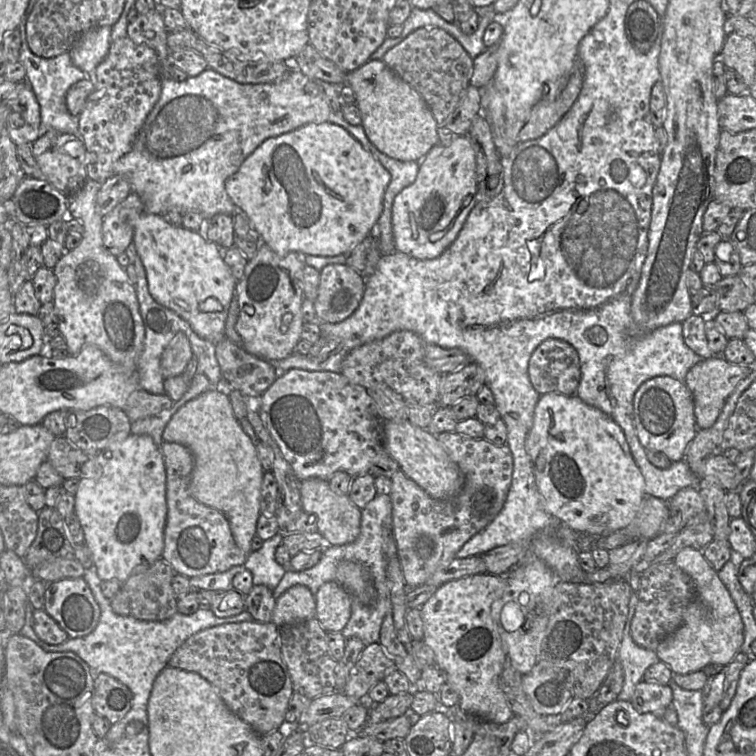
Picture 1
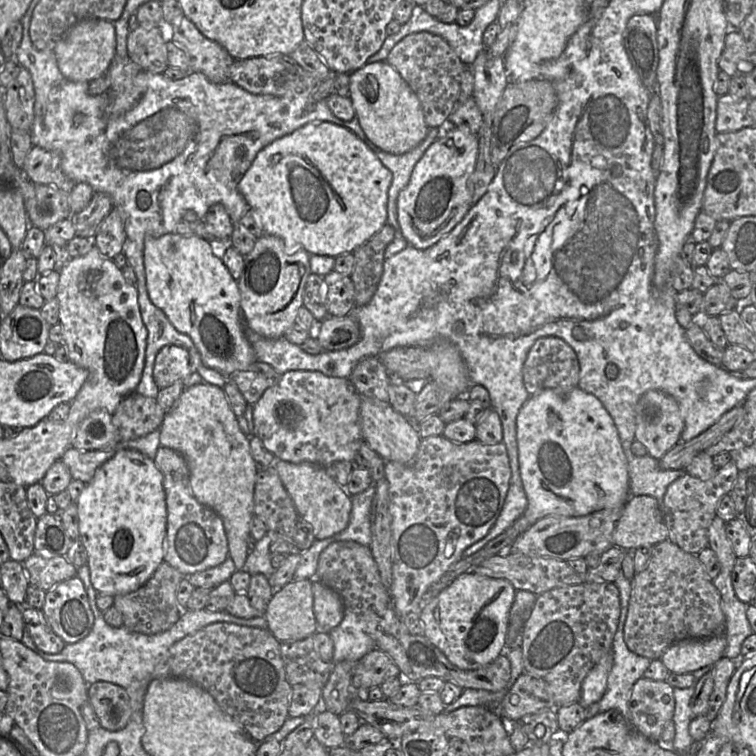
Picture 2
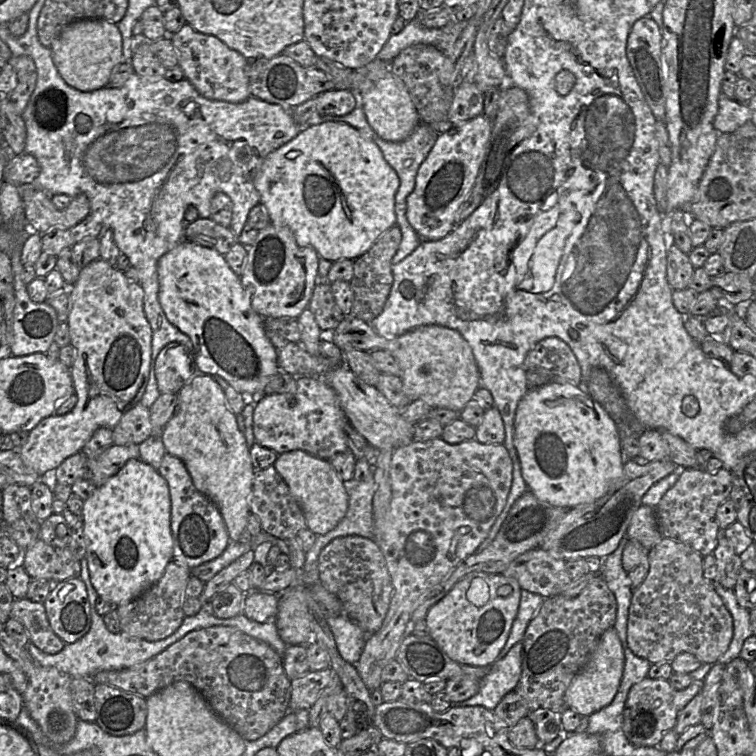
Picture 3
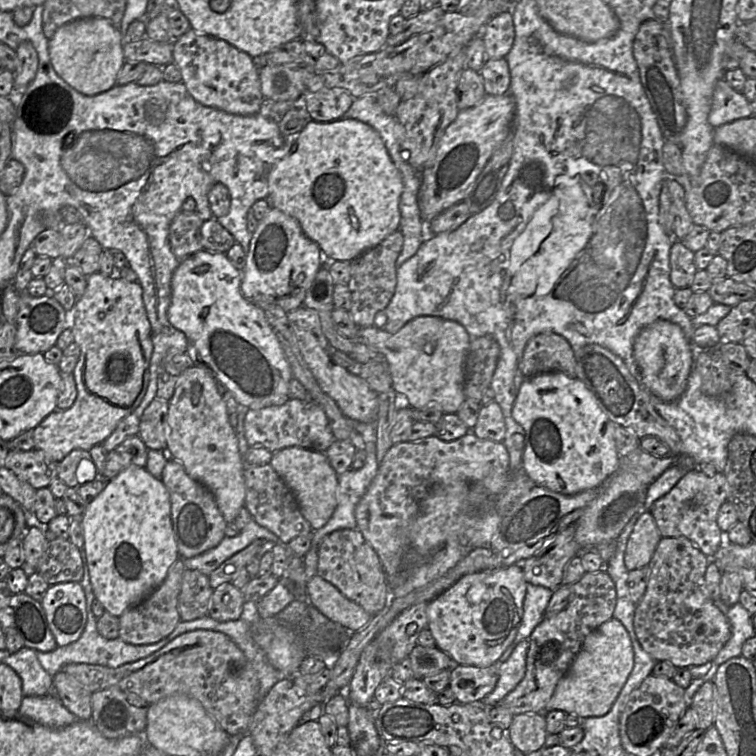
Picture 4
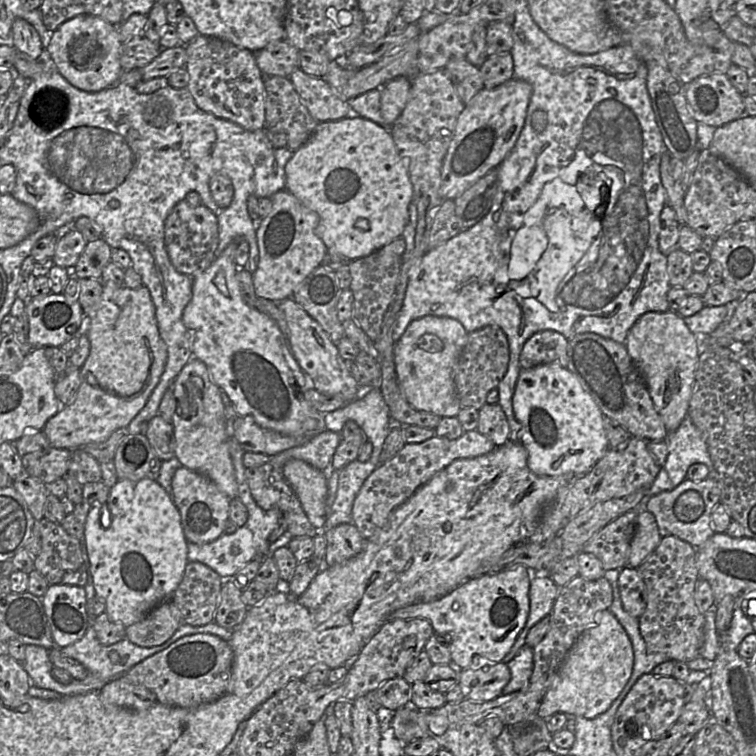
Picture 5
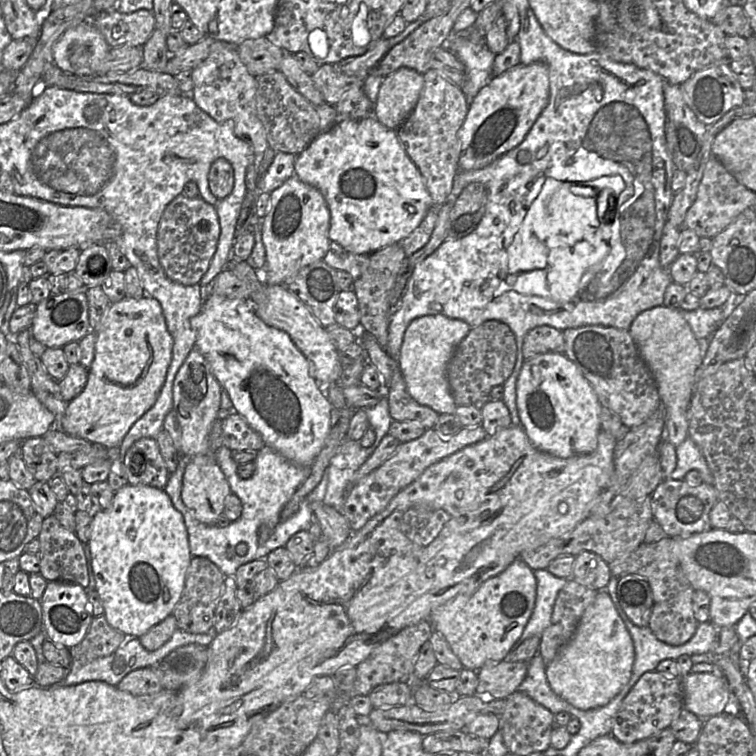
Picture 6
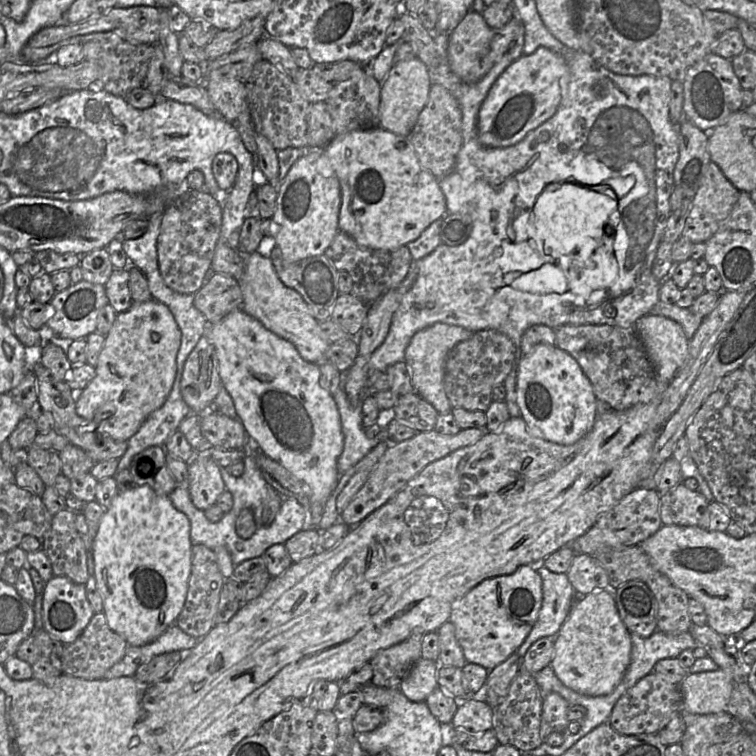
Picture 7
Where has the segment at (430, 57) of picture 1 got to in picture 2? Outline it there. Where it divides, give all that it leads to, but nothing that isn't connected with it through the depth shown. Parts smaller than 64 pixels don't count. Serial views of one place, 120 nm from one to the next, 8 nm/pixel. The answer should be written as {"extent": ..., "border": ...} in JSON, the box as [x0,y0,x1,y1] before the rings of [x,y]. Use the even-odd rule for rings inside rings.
{"extent":[386,31,468,127],"border":[[[426,31],[413,33],[392,48],[386,61],[398,71],[417,95],[427,126],[439,127],[445,123],[458,105],[462,75],[468,68],[447,41]]]}

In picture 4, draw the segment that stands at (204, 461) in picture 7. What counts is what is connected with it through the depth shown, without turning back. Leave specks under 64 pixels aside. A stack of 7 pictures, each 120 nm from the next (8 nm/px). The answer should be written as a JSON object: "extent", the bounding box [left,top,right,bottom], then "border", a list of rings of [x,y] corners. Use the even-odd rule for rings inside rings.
{"extent":[162,459,226,558],"border":[[[169,459],[163,469],[162,482],[170,494],[171,519],[180,557],[191,558],[217,546],[225,537],[226,521],[212,492],[193,480],[182,463]]]}

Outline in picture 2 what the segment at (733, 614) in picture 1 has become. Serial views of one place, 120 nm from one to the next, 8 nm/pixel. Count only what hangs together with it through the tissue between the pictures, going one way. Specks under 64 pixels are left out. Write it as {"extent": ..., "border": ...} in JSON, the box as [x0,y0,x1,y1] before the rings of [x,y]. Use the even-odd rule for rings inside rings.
{"extent":[660,635,727,674],"border":[[[725,635],[705,639],[684,639],[672,644],[660,658],[673,674],[693,673],[713,666],[724,657],[727,647]]]}

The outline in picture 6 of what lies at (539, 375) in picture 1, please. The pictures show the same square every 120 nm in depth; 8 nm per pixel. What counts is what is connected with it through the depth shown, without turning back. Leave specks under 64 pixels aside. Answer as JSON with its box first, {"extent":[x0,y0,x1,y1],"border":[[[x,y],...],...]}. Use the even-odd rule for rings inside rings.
{"extent":[523,325,566,360],"border":[[[548,325],[533,328],[523,344],[523,356],[527,360],[538,355],[554,352],[565,354],[566,342],[563,331]]]}

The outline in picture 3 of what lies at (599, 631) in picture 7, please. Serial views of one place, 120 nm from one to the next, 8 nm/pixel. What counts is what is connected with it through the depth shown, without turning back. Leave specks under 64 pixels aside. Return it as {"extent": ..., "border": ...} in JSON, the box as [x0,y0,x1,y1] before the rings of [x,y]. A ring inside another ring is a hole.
{"extent":[564,627,625,717],"border":[[[611,627],[600,636],[588,660],[567,688],[564,696],[565,708],[589,717],[609,705],[618,691],[624,663],[625,657],[620,638],[614,627]]]}

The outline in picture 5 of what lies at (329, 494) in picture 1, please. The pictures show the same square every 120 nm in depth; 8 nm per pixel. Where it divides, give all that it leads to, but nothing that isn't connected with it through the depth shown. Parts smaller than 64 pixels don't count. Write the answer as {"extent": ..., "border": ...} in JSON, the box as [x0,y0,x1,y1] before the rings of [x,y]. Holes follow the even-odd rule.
{"extent":[282,459,327,529],"border":[[[291,459],[282,469],[285,480],[297,495],[305,514],[316,529],[323,529],[327,518],[327,478],[323,471],[303,460]]]}

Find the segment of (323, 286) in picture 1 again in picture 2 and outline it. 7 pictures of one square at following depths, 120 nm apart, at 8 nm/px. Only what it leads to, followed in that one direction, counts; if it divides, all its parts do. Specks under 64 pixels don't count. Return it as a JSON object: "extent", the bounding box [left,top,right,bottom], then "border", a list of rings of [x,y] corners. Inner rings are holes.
{"extent":[323,270,355,317],"border":[[[335,270],[323,277],[326,283],[328,315],[343,317],[350,314],[355,307],[355,289],[351,278]]]}

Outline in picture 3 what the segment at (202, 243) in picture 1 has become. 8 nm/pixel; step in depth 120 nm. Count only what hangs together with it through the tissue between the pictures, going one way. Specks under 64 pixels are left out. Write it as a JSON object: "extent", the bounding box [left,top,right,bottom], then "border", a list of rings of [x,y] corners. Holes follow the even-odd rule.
{"extent":[157,239,280,398],"border":[[[183,239],[159,258],[157,273],[159,303],[167,320],[190,338],[197,370],[202,374],[222,377],[246,398],[261,397],[269,379],[280,371],[276,350],[266,335],[264,318],[252,308],[240,277],[229,267],[224,255]]]}

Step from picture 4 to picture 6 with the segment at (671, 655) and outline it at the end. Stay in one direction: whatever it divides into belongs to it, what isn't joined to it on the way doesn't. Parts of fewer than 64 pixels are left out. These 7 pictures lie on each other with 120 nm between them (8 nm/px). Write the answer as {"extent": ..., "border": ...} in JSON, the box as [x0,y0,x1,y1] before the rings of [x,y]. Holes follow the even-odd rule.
{"extent":[608,536,699,646],"border":[[[667,536],[657,542],[643,542],[626,558],[619,558],[608,565],[614,577],[621,578],[632,574],[648,581],[653,594],[653,608],[648,628],[658,640],[672,646],[680,646],[693,637],[699,624],[693,610],[695,590],[682,570],[676,539]]]}

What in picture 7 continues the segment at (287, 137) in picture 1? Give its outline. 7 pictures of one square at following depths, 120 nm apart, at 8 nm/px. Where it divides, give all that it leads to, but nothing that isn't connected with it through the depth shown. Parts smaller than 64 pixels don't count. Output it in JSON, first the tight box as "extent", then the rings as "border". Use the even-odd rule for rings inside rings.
{"extent":[324,126,446,250],"border":[[[378,126],[336,135],[324,147],[341,188],[339,230],[350,235],[361,247],[391,250],[416,240],[435,220],[446,215],[446,199],[439,180],[419,162],[407,136],[397,135]]]}

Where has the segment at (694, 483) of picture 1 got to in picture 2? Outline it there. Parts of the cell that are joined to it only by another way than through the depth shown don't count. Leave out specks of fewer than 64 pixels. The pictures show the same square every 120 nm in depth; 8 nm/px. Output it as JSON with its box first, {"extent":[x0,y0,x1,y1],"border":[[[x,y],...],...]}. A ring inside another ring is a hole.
{"extent":[628,455,685,504],"border":[[[650,455],[628,457],[630,495],[648,495],[654,497],[660,504],[668,486],[684,475],[685,469],[664,470],[659,465],[659,460]]]}

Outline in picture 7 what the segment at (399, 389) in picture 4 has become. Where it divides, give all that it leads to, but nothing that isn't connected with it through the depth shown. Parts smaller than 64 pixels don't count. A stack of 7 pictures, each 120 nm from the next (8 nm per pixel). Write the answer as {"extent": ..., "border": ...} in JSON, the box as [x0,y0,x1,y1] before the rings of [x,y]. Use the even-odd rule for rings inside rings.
{"extent":[405,322,474,414],"border":[[[437,322],[418,331],[407,346],[405,362],[411,370],[416,393],[431,403],[439,414],[447,414],[453,410],[444,387],[445,364],[448,354],[459,342],[472,337],[474,333],[462,326]]]}

